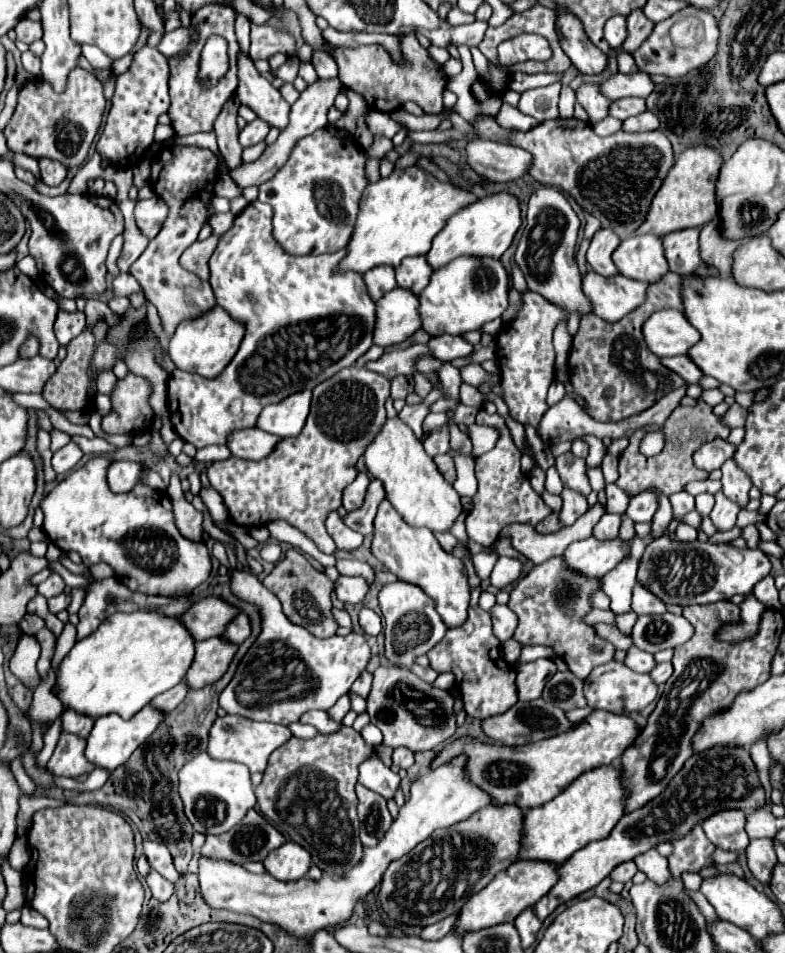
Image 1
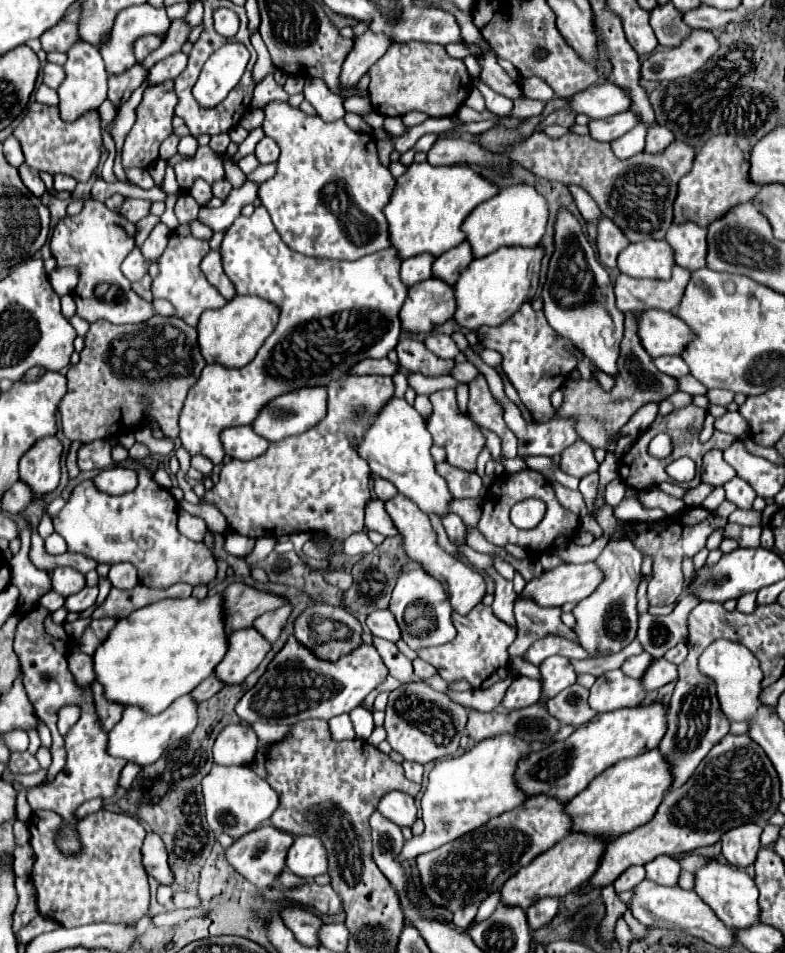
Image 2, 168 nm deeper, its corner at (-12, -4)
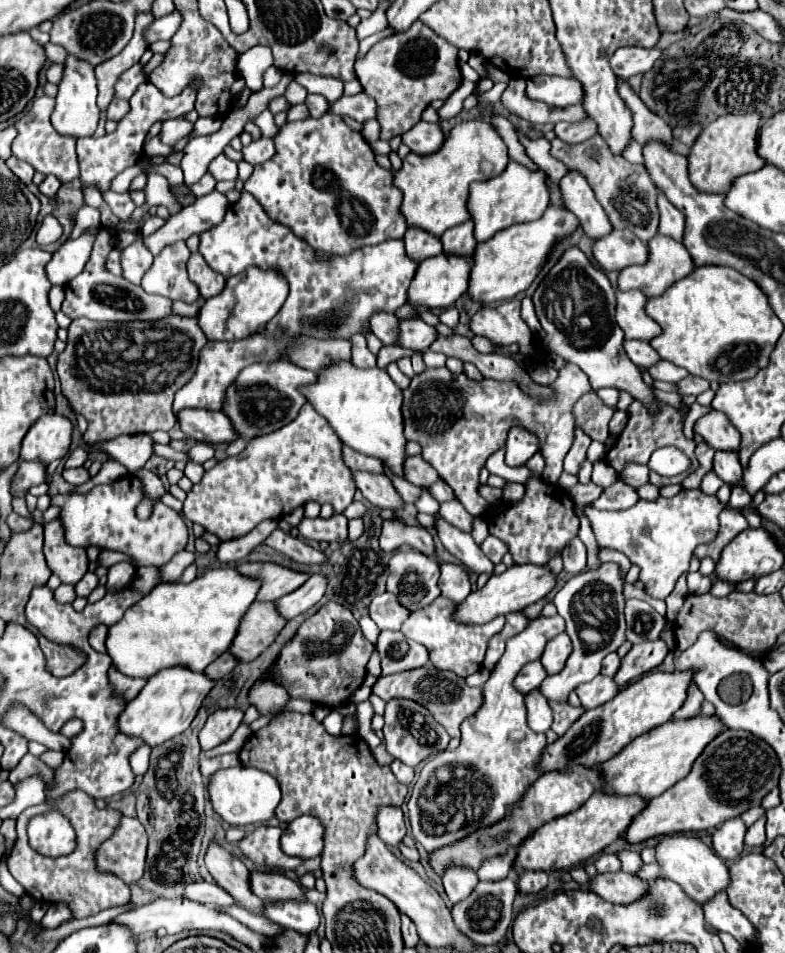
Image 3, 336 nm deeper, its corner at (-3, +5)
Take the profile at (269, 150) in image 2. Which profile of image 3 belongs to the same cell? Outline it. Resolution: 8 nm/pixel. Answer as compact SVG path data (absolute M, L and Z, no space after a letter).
M261 136L259 140L253 140L249 146L243 146L241 152L243 152L245 160L255 166L255 164L259 164L259 162L269 160L269 158L275 154L275 146L273 146L273 142L271 142L269 138Z

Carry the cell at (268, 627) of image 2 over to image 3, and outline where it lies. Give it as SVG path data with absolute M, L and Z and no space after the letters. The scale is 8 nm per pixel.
M321 574L311 576L309 582L305 582L299 590L295 590L291 594L285 594L283 598L275 600L279 616L291 620L293 616L309 610L311 606L315 606L323 598L325 586L327 586L327 582L325 582L325 578Z

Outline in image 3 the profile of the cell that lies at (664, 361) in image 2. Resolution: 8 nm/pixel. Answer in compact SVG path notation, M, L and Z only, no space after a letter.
M625 340L625 352L633 364L643 366L643 368L651 368L653 364L661 360L655 348L649 346L649 342L641 342L641 340Z

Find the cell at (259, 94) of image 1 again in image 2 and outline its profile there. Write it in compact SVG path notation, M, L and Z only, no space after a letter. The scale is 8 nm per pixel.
M270 103L266 105L264 115L264 135L278 143L280 159L276 165L276 175L258 187L258 199L268 209L270 219L284 243L308 257L346 261L354 261L390 247L388 223L382 209L390 201L396 179L388 167L378 161L376 139L370 133L350 129L342 119L326 123L318 115L310 117L288 103Z

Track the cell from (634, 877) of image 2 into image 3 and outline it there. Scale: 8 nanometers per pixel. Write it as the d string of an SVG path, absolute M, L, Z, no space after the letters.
M603 854L603 856L595 862L595 868L599 870L599 874L619 872L619 870L621 870L621 860L619 860L615 854Z

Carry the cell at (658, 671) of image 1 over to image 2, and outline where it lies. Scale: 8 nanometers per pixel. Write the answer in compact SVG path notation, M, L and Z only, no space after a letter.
M662 657L662 659L654 659L654 663L650 663L650 667L646 669L646 675L642 675L642 685L646 687L646 691L654 691L676 679L678 679L676 665Z

